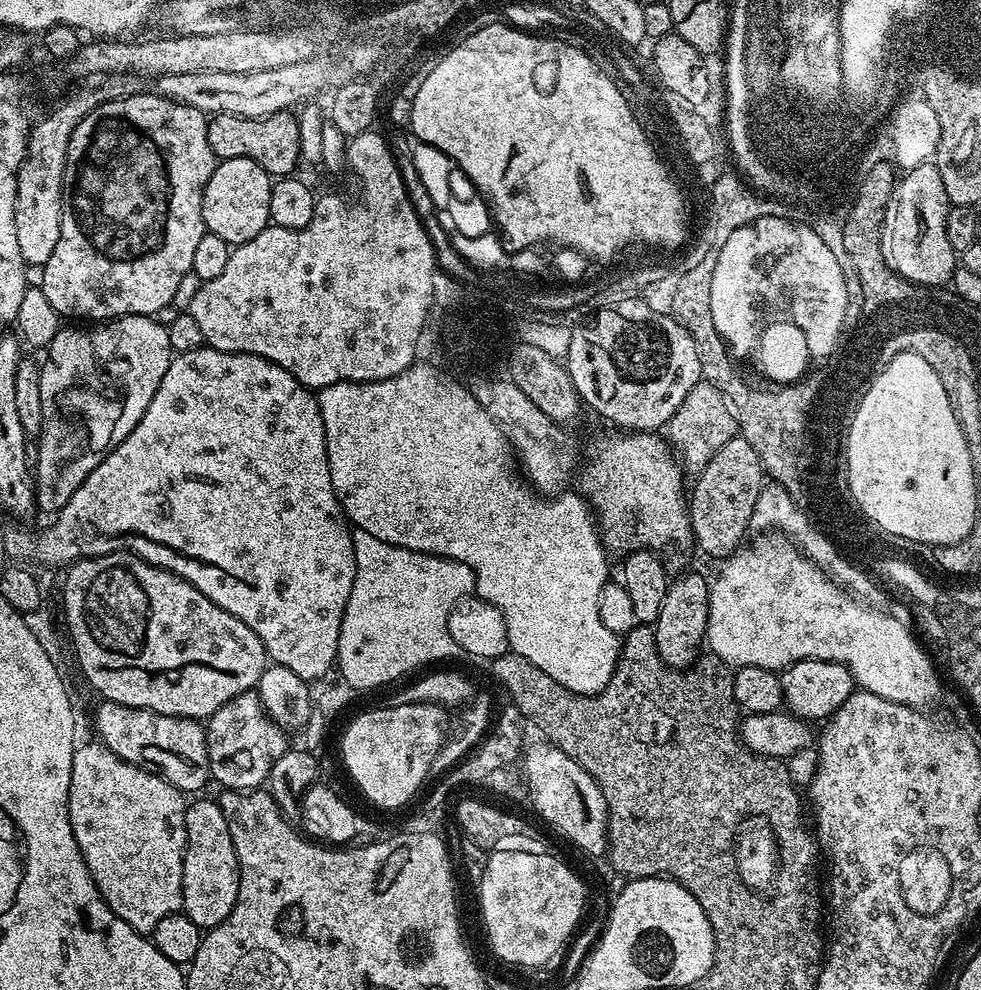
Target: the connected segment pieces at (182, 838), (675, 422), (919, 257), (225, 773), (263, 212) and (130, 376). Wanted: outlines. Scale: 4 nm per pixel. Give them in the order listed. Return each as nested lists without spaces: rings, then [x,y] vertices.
[[[99,742],[81,743],[76,749],[70,770],[68,817],[78,850],[94,878],[102,899],[135,932],[151,934],[154,926],[170,914],[181,911],[182,866],[186,846],[185,793],[162,777],[118,758]]]
[[[702,384],[690,390],[690,394],[682,398],[682,406],[674,410],[666,425],[666,436],[671,447],[682,457],[683,467],[692,474],[699,473],[708,459],[718,450],[722,450],[722,446],[726,446],[726,442],[730,442],[730,438],[736,435],[736,415],[722,390],[718,390],[718,386],[713,384]]]
[[[935,163],[919,164],[907,169],[895,181],[889,202],[884,207],[883,220],[878,231],[882,256],[893,271],[914,284],[928,288],[947,285],[958,267],[958,254],[946,238],[946,218],[950,207],[942,174]]]
[[[255,691],[243,692],[234,698],[230,698],[230,702],[226,702],[213,716],[208,717],[206,731],[208,734],[210,776],[213,781],[217,780],[221,784],[219,787],[224,790],[259,789],[267,781],[270,770],[278,762],[278,758],[282,758],[284,754],[290,751],[289,733],[285,729],[279,728],[270,719]]]
[[[249,156],[220,160],[210,174],[210,182],[206,182],[206,190],[202,194],[205,229],[218,234],[218,238],[230,246],[250,242],[263,228],[269,227],[270,190],[273,183],[273,177],[268,175],[268,171]]]
[[[122,316],[119,320],[101,323],[99,326],[80,326],[84,328],[61,327],[59,332],[54,334],[54,338],[47,344],[46,353],[48,357],[39,365],[41,380],[41,402],[42,402],[42,424],[38,437],[40,449],[34,452],[34,475],[36,478],[36,504],[44,512],[58,514],[70,502],[74,490],[86,482],[86,478],[104,459],[109,456],[116,447],[138,426],[142,414],[146,414],[146,406],[150,406],[150,398],[154,398],[154,390],[158,390],[158,382],[162,382],[162,374],[170,366],[174,355],[170,346],[167,327],[163,323],[159,324],[159,319],[151,316]]]

